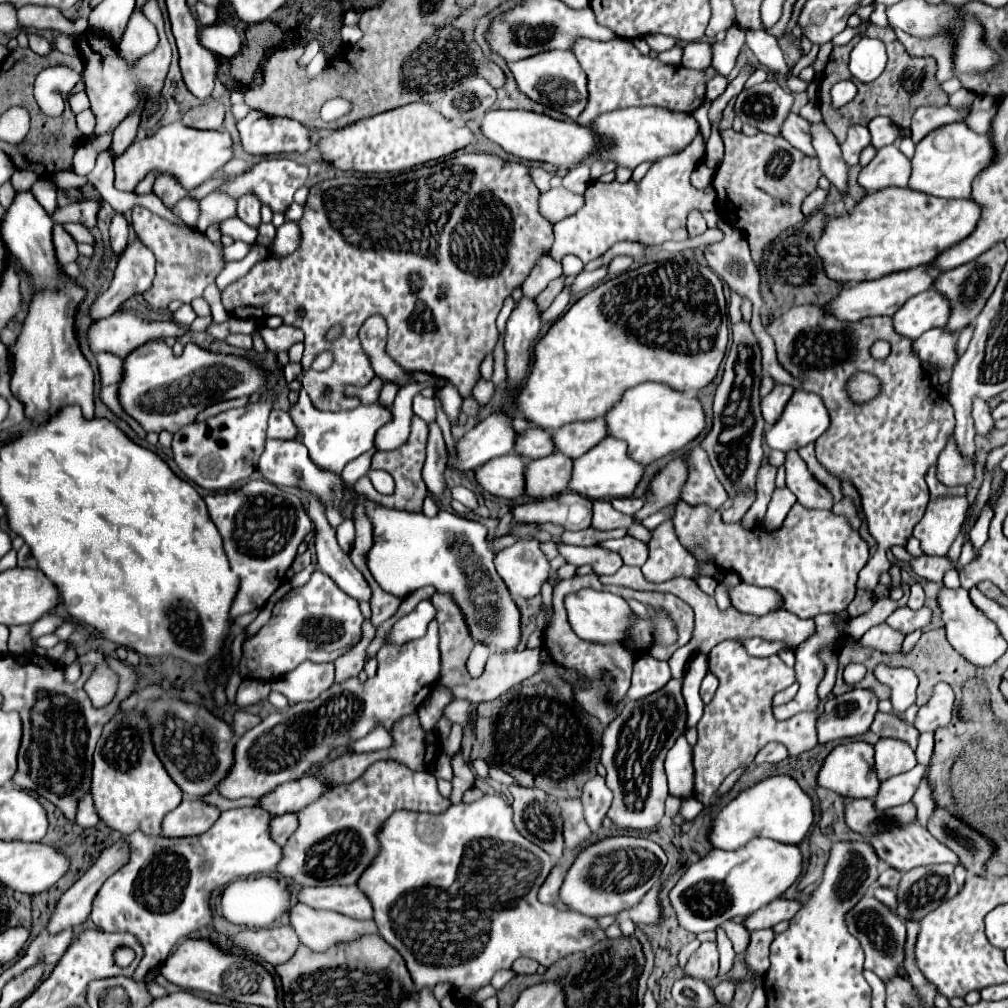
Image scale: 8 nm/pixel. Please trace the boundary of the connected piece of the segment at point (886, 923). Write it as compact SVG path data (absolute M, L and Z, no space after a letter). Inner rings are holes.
M865 896L847 914L847 926L849 932L861 942L861 948L865 952L865 970L873 970L879 978L883 978L883 982L901 976L901 970L905 970L905 924L895 912L891 912L891 908L887 908L873 896Z

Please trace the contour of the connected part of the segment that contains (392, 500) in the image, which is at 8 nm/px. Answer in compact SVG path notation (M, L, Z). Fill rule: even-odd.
M414 416L411 424L411 432L408 441L399 448L399 450L389 450L389 452L377 452L373 456L373 462L371 462L371 470L385 470L393 476L395 480L395 492L391 496L383 496L379 494L371 480L367 476L359 478L355 482L355 492L357 494L365 494L369 500L381 504L381 506L387 506L387 508L395 508L395 510L409 510L409 512L421 512L421 506L423 506L423 498L425 498L425 492L427 492L427 486L421 478L421 468L423 468L423 462L426 458L426 446L428 438L428 425L427 423Z

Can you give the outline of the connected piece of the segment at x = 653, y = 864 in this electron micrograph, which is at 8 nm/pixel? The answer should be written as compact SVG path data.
M609 836L581 850L565 874L559 900L579 914L599 918L639 904L661 878L667 856L659 844L639 836Z

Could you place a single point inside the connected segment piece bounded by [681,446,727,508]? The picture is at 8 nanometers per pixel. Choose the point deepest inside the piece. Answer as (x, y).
(702, 487)

